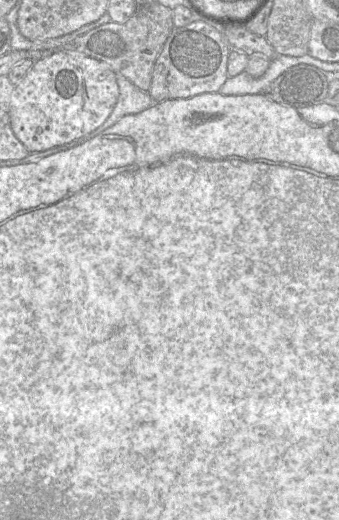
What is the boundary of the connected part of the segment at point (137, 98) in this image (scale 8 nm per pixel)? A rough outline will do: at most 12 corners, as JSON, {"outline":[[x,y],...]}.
{"outline":[[117,74],[119,97],[108,119],[79,139],[83,142],[155,103],[123,75]]}

